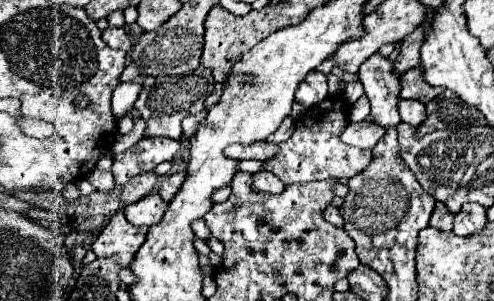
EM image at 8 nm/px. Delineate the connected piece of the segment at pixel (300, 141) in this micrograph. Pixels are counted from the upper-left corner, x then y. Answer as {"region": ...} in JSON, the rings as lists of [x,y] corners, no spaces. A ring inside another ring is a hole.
{"region":[[[335,95],[327,97],[323,103],[309,109],[303,117],[297,119],[293,137],[279,145],[281,153],[277,153],[277,157],[267,161],[265,171],[275,173],[285,185],[319,181],[319,179],[329,179],[329,177],[351,179],[359,175],[371,163],[373,155],[369,149],[357,149],[357,147],[341,143],[339,133],[347,125],[347,111],[349,111],[347,103]]]}

